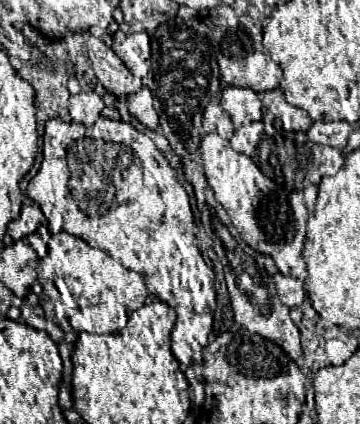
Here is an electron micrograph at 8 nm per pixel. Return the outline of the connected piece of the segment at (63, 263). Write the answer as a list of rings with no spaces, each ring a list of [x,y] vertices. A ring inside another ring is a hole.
[[[57,232],[49,238],[47,256],[41,258],[35,272],[43,287],[39,302],[43,314],[65,333],[113,334],[127,326],[129,314],[141,308],[147,298],[141,274],[123,268],[103,250],[89,246],[85,240],[67,232]]]

